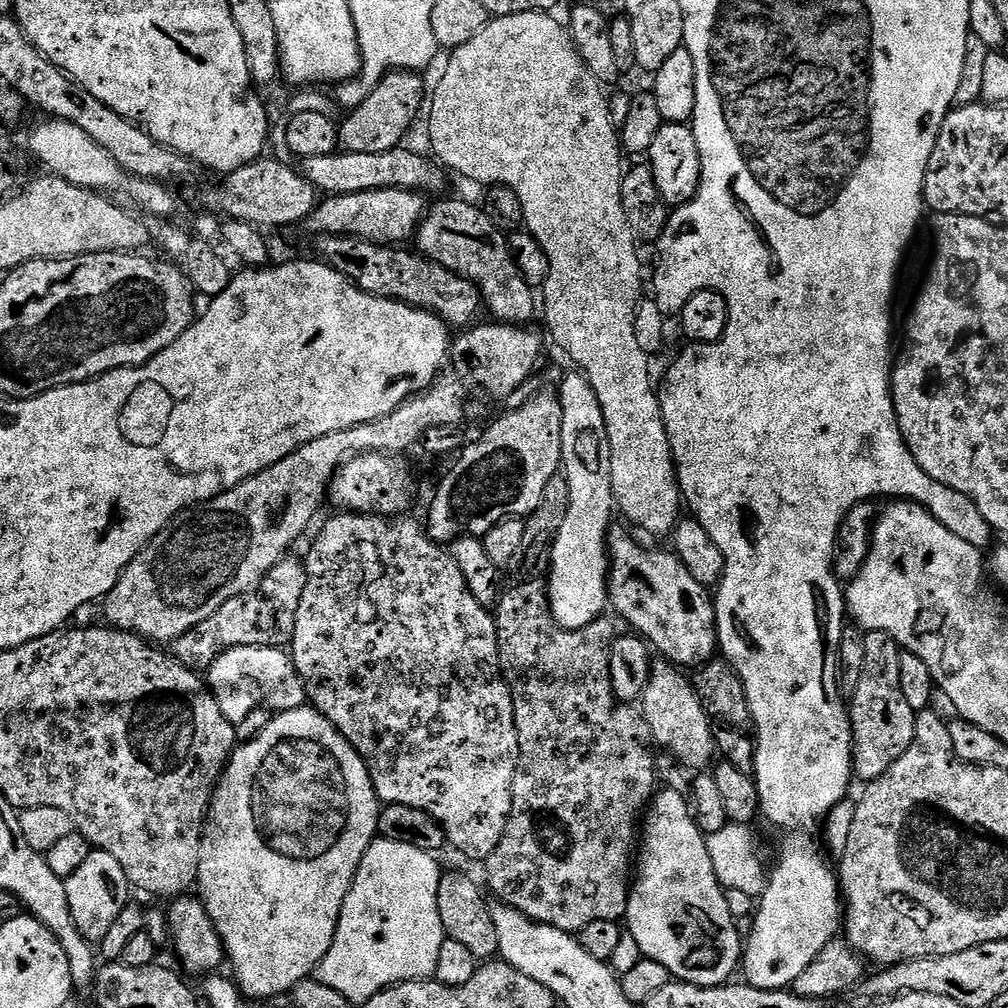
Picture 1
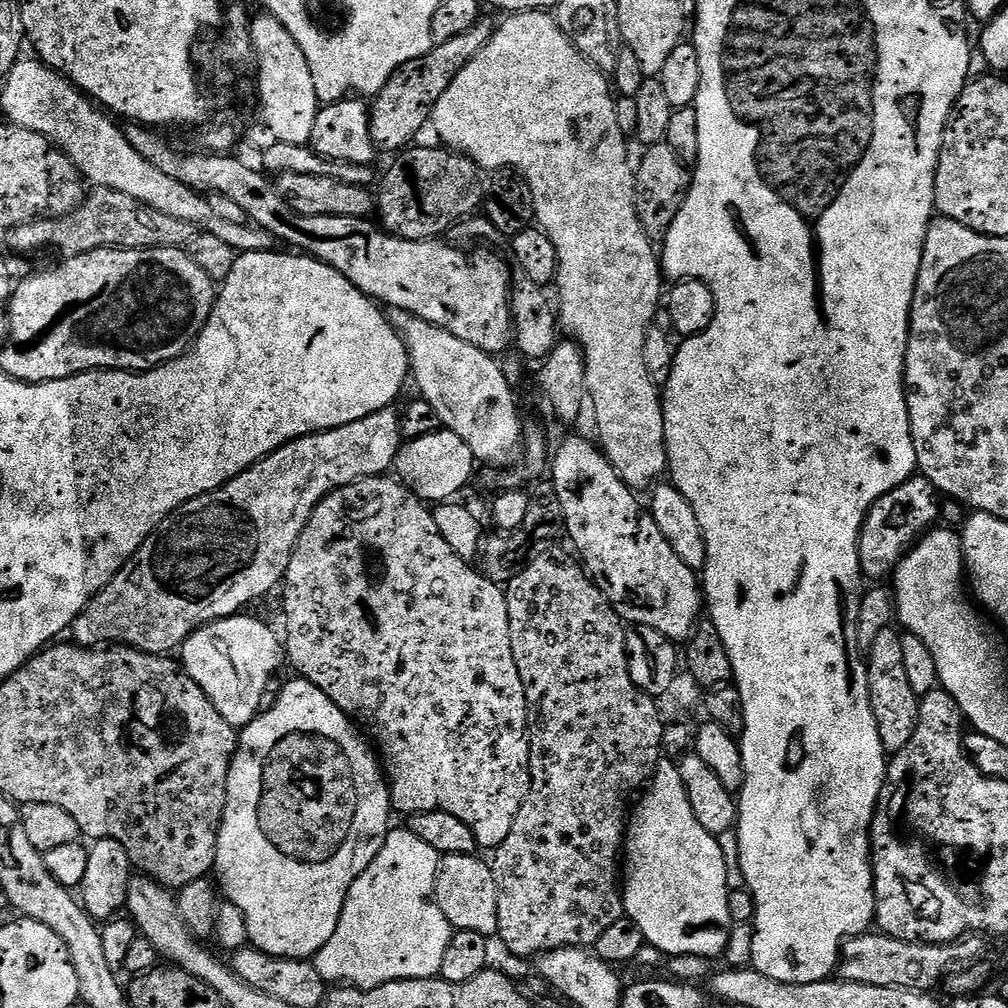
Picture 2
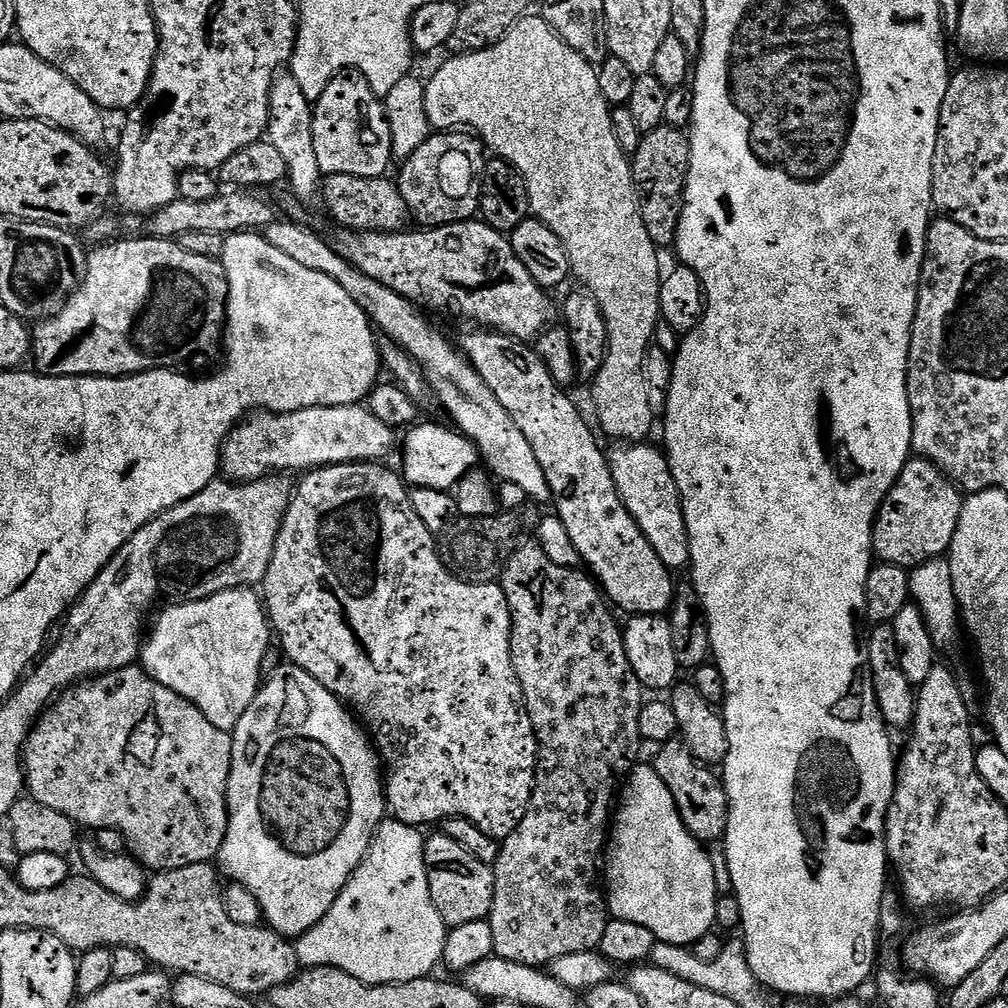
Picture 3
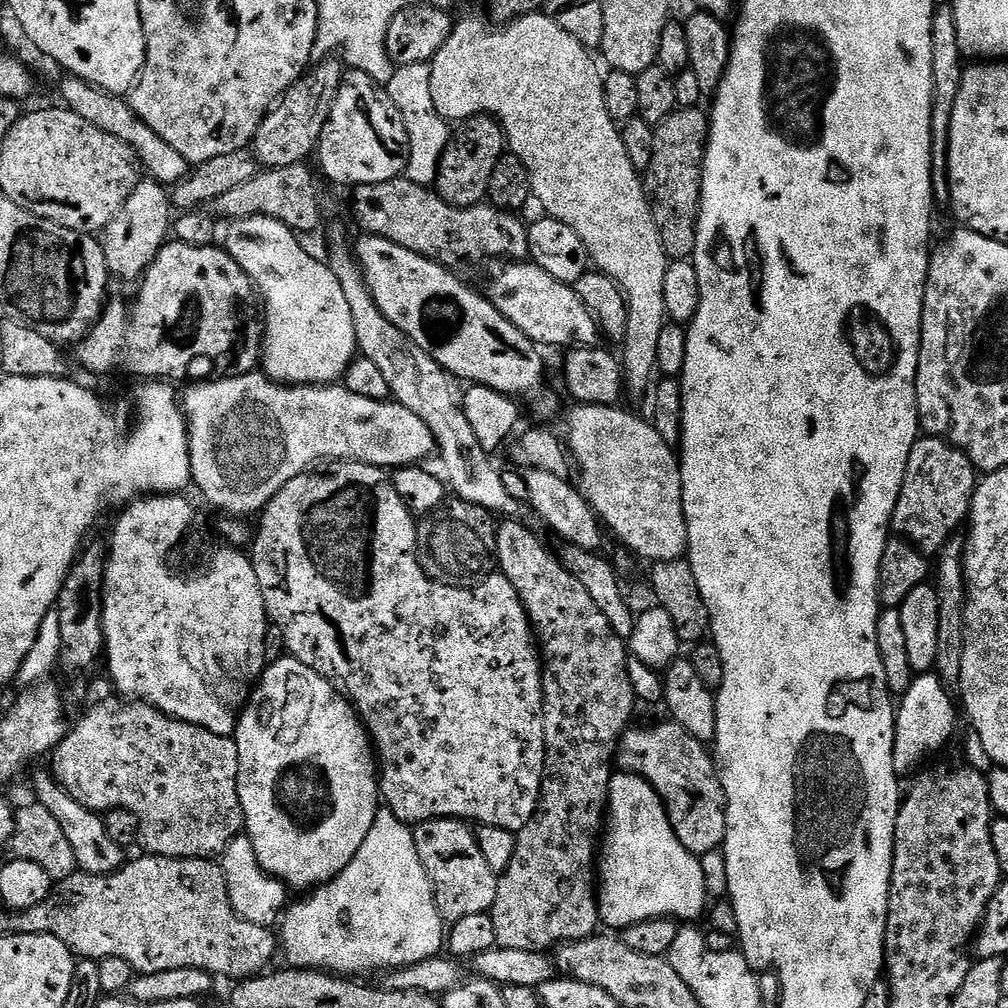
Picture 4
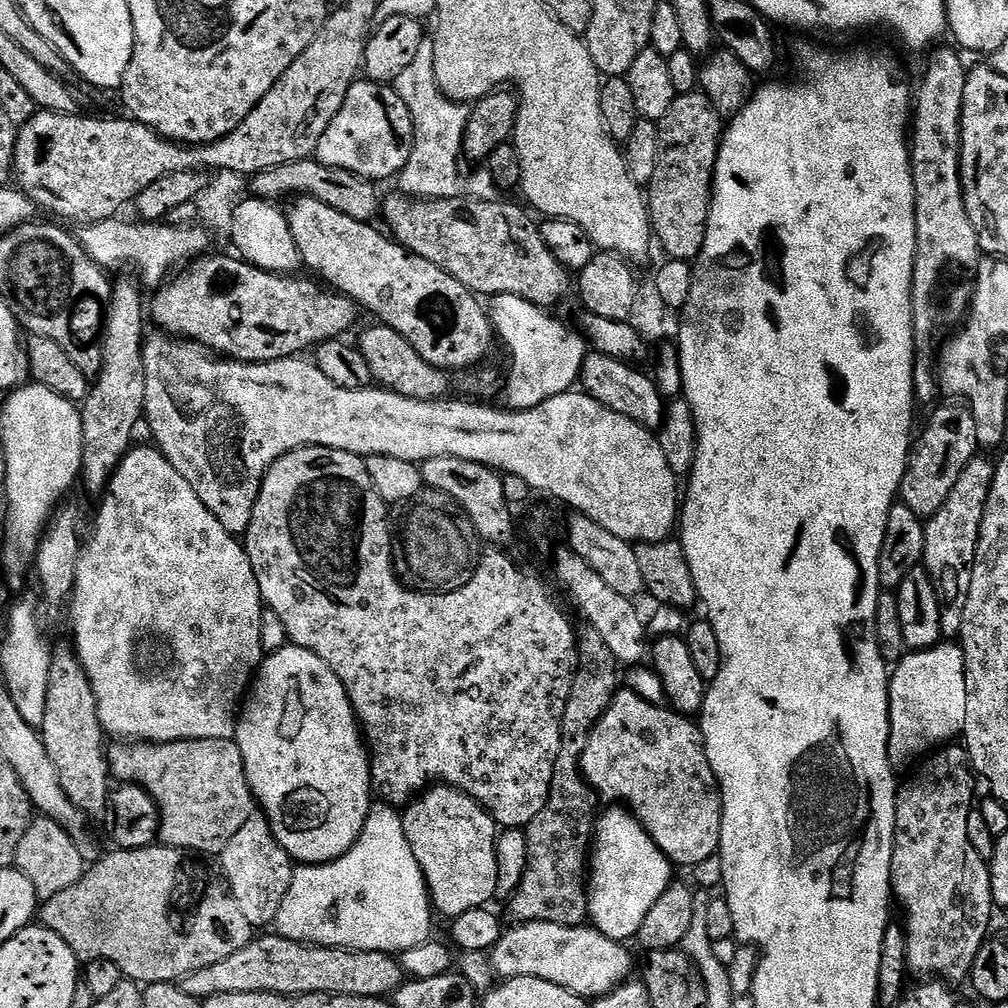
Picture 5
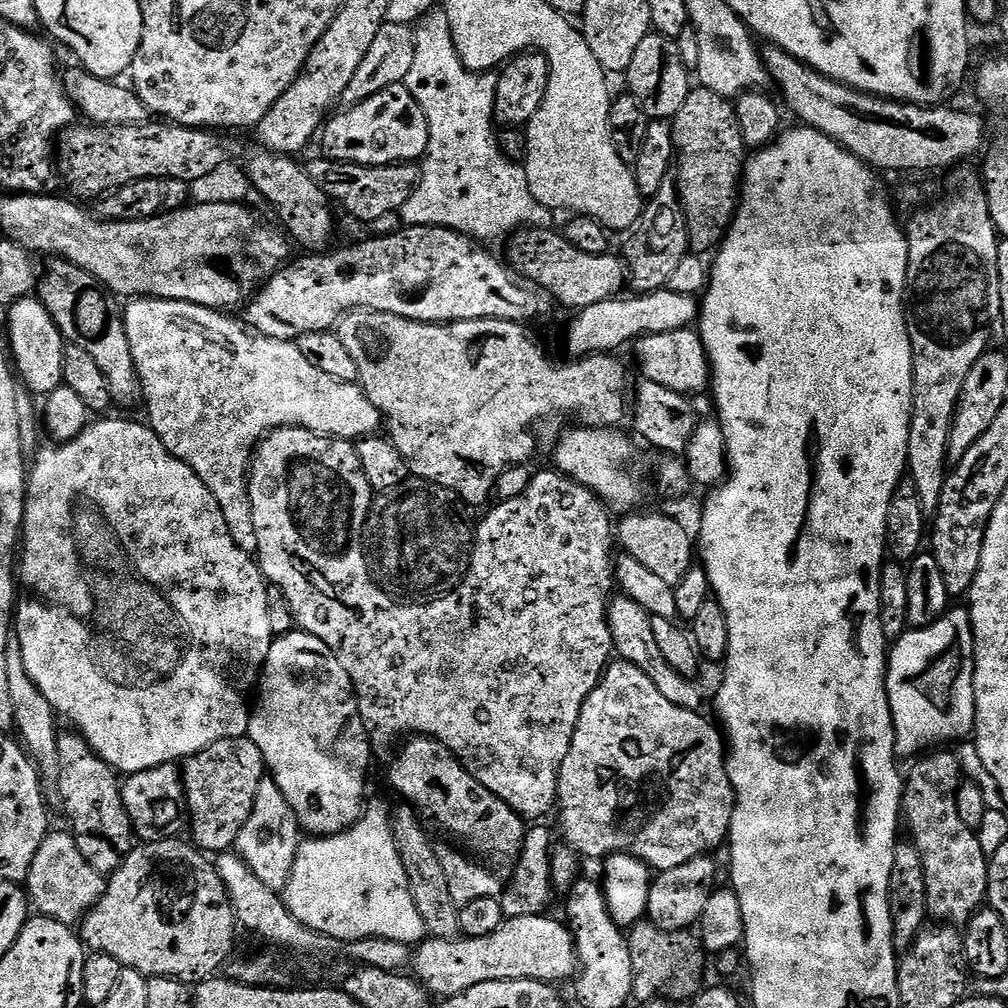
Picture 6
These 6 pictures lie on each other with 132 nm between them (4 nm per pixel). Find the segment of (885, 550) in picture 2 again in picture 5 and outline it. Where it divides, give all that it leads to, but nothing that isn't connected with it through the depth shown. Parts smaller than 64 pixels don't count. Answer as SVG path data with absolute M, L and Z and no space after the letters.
M948 402L929 418L924 433L915 437L908 469L900 483L899 499L922 518L938 514L946 498L950 498L950 490L954 490L958 478L962 478L962 470L966 470L980 447L980 431L972 409L960 402Z

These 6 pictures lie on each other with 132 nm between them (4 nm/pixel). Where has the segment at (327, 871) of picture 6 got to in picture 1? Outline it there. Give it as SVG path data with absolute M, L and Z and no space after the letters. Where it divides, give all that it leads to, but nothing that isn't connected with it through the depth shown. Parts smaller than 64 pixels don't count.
M377 838L372 841L371 846L366 850L362 862L358 866L358 874L354 878L352 888L346 894L346 902L342 902L342 914L338 918L338 930L334 934L334 942L326 954L326 958L319 966L318 979L321 984L330 986L330 990L338 990L353 1005L363 1006L374 994L378 994L387 988L395 988L402 982L411 980L426 980L435 977L438 966L438 954L442 954L442 942L445 940L442 918L438 914L438 886L442 868L436 865L437 857L426 850L418 850L418 846L410 846L410 842L398 842L397 840L386 840Z

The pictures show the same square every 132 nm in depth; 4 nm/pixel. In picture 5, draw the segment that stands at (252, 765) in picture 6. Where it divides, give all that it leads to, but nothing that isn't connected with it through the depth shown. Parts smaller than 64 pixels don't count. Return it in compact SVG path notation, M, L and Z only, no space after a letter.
M235 739L230 740L171 740L168 744L157 742L120 742L117 748L107 753L110 772L117 781L135 782L140 784L151 796L154 802L160 808L160 835L159 843L166 844L170 848L182 848L185 852L193 854L219 854L223 852L226 842L230 842L230 838L234 838L234 834L238 834L238 830L242 830L242 825L246 822L246 818L250 818L254 811L254 797L252 787L248 781L246 774L246 766L242 758L242 750L236 744Z

